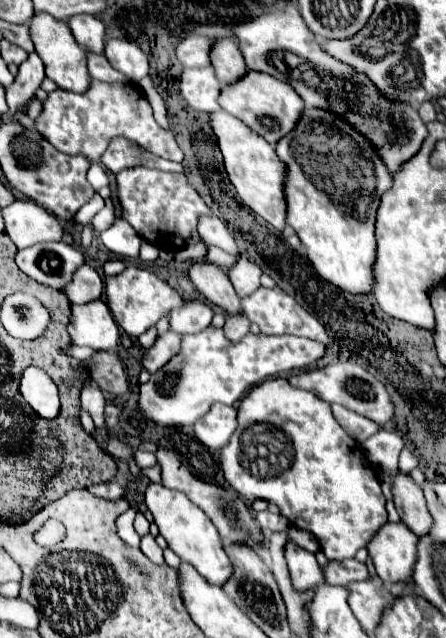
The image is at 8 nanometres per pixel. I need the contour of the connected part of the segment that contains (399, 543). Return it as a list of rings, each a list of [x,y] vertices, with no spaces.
[[[385,523],[367,545],[377,575],[389,583],[413,585],[417,543],[419,537],[403,523]]]

